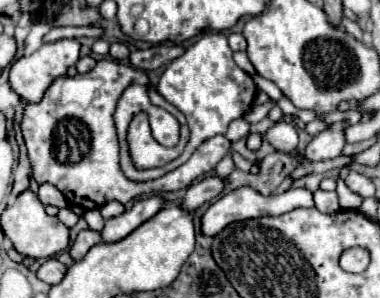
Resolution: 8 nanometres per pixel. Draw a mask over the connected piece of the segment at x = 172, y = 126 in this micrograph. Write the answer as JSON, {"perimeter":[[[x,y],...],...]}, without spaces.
{"perimeter":[[[210,32],[210,34],[204,34],[200,40],[196,40],[180,58],[172,60],[156,90],[174,106],[178,106],[178,110],[186,116],[188,120],[188,126],[190,126],[190,140],[184,152],[165,166],[158,168],[136,168],[132,156],[130,156],[130,148],[128,148],[128,127],[131,120],[141,112],[148,112],[150,116],[150,126],[152,126],[152,136],[162,144],[162,146],[174,146],[178,142],[178,132],[180,132],[180,124],[178,120],[162,110],[162,108],[156,108],[150,104],[148,100],[148,90],[146,86],[138,86],[138,84],[132,84],[128,86],[128,90],[124,90],[124,94],[120,96],[120,100],[116,106],[114,113],[114,122],[116,126],[117,136],[120,138],[120,166],[124,170],[124,174],[132,180],[153,180],[160,178],[164,174],[176,169],[186,162],[193,152],[208,138],[216,136],[216,134],[224,134],[230,120],[234,118],[240,118],[250,106],[252,106],[252,100],[256,96],[256,84],[254,80],[236,66],[236,62],[232,60],[232,50],[228,46],[228,40],[222,32]]]}

